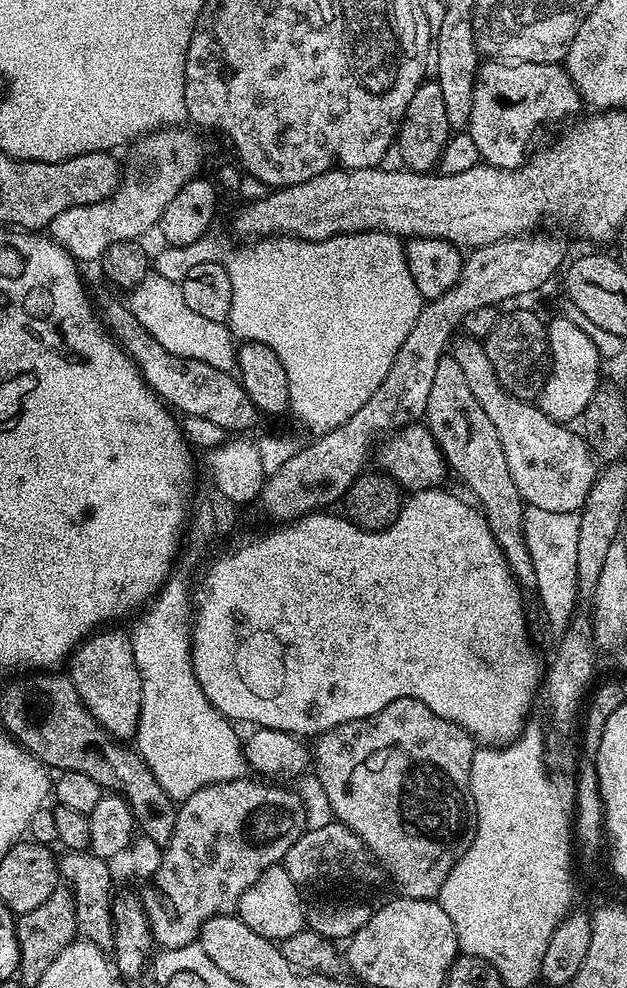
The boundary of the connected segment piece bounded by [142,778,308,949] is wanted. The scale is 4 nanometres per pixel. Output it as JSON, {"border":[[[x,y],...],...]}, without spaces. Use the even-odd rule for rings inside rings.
{"border":[[[233,778],[226,782],[209,784],[202,790],[190,794],[176,809],[174,838],[164,848],[162,866],[152,877],[148,888],[142,892],[144,909],[150,922],[153,941],[161,949],[181,948],[197,943],[200,928],[212,916],[231,916],[238,902],[258,878],[270,867],[279,865],[286,850],[308,828],[308,811],[297,791],[271,788],[271,783]]]}

